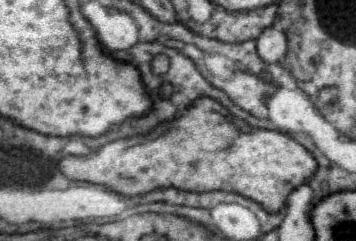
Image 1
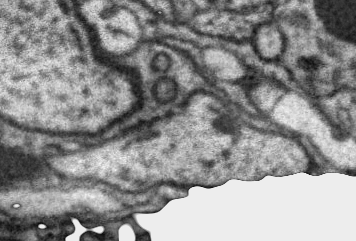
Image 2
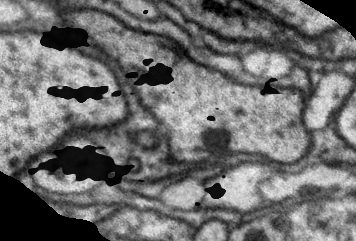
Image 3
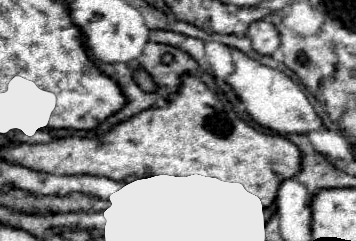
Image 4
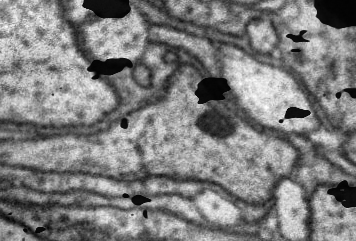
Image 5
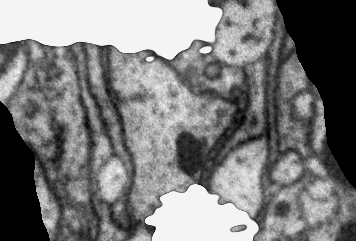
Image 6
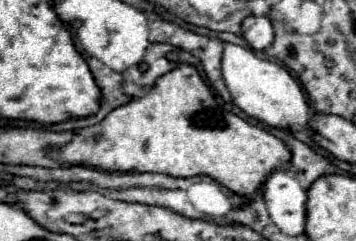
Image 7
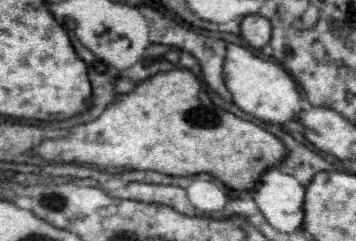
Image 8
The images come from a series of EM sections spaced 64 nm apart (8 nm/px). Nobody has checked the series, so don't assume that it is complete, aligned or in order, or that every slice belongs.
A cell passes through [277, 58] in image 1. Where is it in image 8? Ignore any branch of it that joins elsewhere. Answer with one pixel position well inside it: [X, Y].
[257, 31]

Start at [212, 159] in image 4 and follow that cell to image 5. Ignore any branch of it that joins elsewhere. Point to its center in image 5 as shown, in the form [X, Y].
[190, 134]

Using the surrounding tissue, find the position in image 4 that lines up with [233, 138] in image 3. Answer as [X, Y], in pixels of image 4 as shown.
[235, 134]

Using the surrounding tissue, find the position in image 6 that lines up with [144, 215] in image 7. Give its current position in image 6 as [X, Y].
[78, 120]

